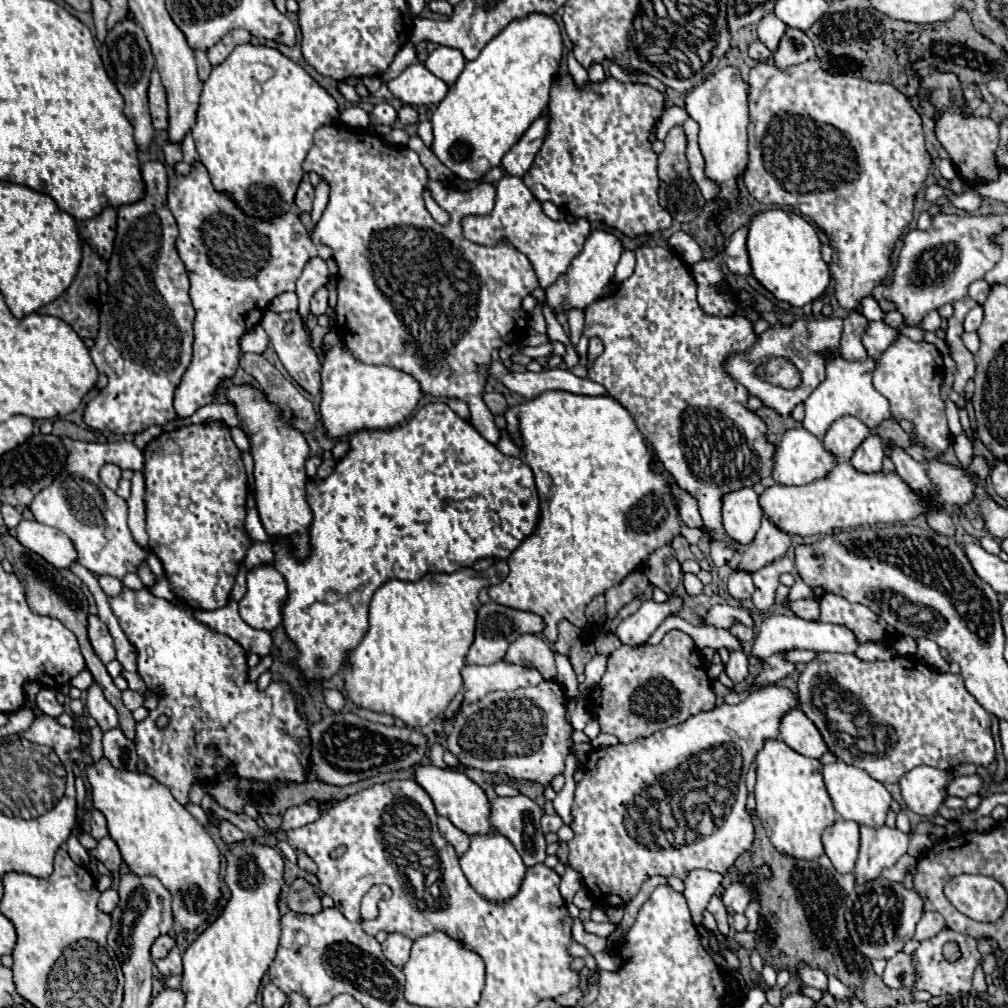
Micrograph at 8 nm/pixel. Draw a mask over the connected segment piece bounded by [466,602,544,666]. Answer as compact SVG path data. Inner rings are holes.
M496 602L482 604L478 610L478 620L476 620L476 636L474 642L466 654L468 664L494 664L504 660L504 654L508 646L520 636L520 634L536 634L540 636L544 632L544 620L538 614L532 612L522 612L516 608L508 608Z

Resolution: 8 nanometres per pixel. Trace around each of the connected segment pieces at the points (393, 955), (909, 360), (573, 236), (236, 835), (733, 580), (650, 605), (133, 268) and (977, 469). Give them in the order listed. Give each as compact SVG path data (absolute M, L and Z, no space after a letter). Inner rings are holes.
M388 934L388 938L382 942L384 956L398 968L402 968L408 962L410 948L412 948L412 940L402 934Z
M898 334L896 342L880 354L874 368L874 388L890 402L890 414L896 422L908 420L916 430L916 440L922 444L924 460L938 460L950 446L950 430L946 422L946 404L940 396L940 384L944 378L942 354L926 340L914 342Z
M504 176L496 184L496 204L490 214L486 216L464 216L462 218L462 234L484 246L494 246L502 240L508 240L518 252L526 254L526 258L532 262L534 272L538 276L538 282L542 288L548 288L556 282L560 274L566 272L568 264L576 254L580 254L582 244L586 242L590 234L590 224L584 218L578 218L574 224L568 224L566 220L552 220L542 212L542 204L532 196L532 192L526 188L522 178Z
M220 820L218 828L220 828L222 840L224 840L226 844L232 844L232 842L240 842L240 840L244 840L244 838L246 838L246 834L244 834L242 830L238 830L238 828L236 828L232 822L228 822L228 820Z
M734 570L730 574L730 580L728 580L728 594L742 602L742 600L748 600L754 592L754 582L752 582L752 576L744 570Z
M672 594L670 600L666 602L654 602L654 600L644 600L640 610L626 620L614 630L614 634L624 642L624 644L644 644L654 630L668 618L674 616L682 610L684 600L678 594Z
M148 162L142 166L144 198L118 208L118 230L114 240L114 252L108 260L108 300L100 312L100 330L90 348L90 356L98 372L108 376L108 384L96 398L84 406L84 422L94 430L108 430L116 434L136 434L150 426L164 426L176 418L172 400L174 390L192 360L192 322L194 308L188 296L188 274L176 252L178 228L172 212L168 210L168 178L166 168L160 162ZM112 344L120 352L120 372L114 372L114 364L104 358L104 348Z
M976 456L972 466L970 466L970 474L976 474L976 476L980 476L982 482L986 482L986 478L988 478L988 464L986 464L986 460Z

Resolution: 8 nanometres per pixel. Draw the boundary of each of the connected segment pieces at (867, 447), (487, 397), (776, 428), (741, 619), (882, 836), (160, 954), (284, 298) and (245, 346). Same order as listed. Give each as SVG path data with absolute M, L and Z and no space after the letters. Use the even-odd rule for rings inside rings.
M870 434L854 452L850 464L864 472L864 474L874 474L882 470L882 458L884 458L884 444L880 442L878 436Z
M490 392L490 394L484 394L484 402L486 402L486 406L490 408L490 412L492 414L504 414L506 412L506 400L504 400L504 396L502 394L498 394L498 392Z
M758 408L758 410L756 410L756 416L760 416L760 418L766 422L766 428L768 428L768 430L766 430L766 438L768 438L770 444L778 444L778 442L780 442L780 436L782 436L786 430L800 426L792 416L782 418L780 414L776 414L776 412L770 410L770 408Z
M716 604L714 608L710 608L704 622L708 626L716 626L716 628L730 628L732 624L744 624L744 626L754 628L754 624L756 624L748 610L732 608L728 604Z
M860 826L860 856L854 868L856 884L876 880L884 868L890 868L898 862L900 856L908 850L910 836L898 828L868 828Z
M160 936L160 938L156 938L156 942L154 942L152 948L150 948L152 958L154 958L154 960L164 958L174 944L176 944L176 942L174 942L174 938L170 938L170 936Z
M280 294L272 300L272 306L268 306L268 310L272 312L286 312L286 310L296 310L296 308L298 308L296 294Z
M256 324L252 330L248 330L248 334L244 334L244 338L240 338L242 352L262 354L266 350L266 346L268 346L268 336L260 324Z

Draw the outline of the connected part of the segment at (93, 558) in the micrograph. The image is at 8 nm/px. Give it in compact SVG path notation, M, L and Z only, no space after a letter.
M62 438L68 450L68 462L52 486L40 490L30 502L32 516L48 526L62 530L74 544L78 552L78 562L94 574L110 574L114 578L124 578L126 572L136 572L140 562L148 556L148 550L140 548L128 530L128 504L110 488L104 488L100 480L100 468L104 464L116 464L120 468L142 470L142 452L126 440L120 442L80 442L72 438Z

